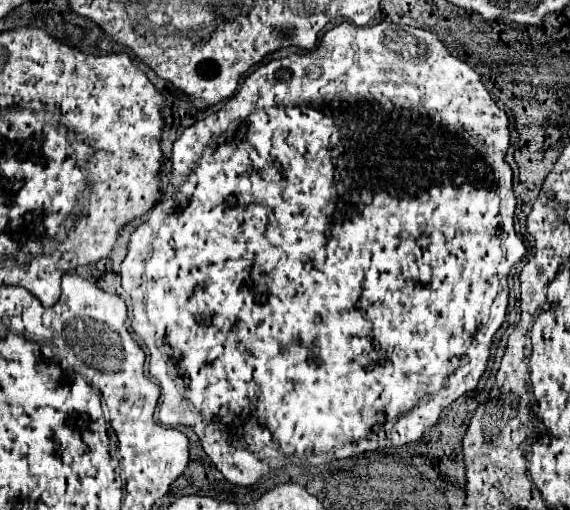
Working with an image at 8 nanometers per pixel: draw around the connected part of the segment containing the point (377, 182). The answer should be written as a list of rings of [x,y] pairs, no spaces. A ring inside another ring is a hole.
[[[344,21],[344,23],[336,25],[334,29],[330,29],[322,37],[322,41],[318,43],[316,49],[260,65],[254,73],[250,73],[242,81],[240,89],[224,103],[224,107],[220,111],[196,121],[182,133],[180,139],[174,141],[174,153],[172,153],[174,159],[172,159],[172,171],[170,171],[168,185],[166,185],[162,197],[158,199],[158,203],[146,213],[146,219],[132,231],[130,243],[128,243],[128,255],[122,261],[122,287],[132,297],[132,309],[136,305],[136,315],[132,317],[130,325],[148,349],[148,355],[150,355],[148,357],[148,371],[150,371],[152,379],[156,379],[160,385],[160,411],[158,411],[160,423],[166,427],[172,427],[172,425],[190,427],[200,437],[200,443],[202,443],[206,455],[216,465],[216,469],[230,483],[240,485],[240,487],[254,485],[262,475],[266,475],[276,465],[280,467],[282,463],[306,463],[308,459],[312,459],[314,465],[320,465],[320,463],[328,463],[332,459],[354,457],[364,451],[378,449],[378,447],[398,447],[398,445],[418,441],[424,435],[424,431],[438,421],[444,407],[448,407],[458,397],[466,395],[468,391],[472,391],[478,385],[478,379],[482,377],[486,363],[488,363],[492,339],[506,317],[510,267],[526,253],[526,247],[514,229],[516,196],[512,191],[512,169],[504,159],[508,147],[510,147],[510,131],[508,131],[506,111],[500,109],[492,101],[490,93],[484,89],[484,85],[480,81],[480,75],[472,67],[468,67],[464,61],[452,57],[448,53],[448,49],[442,45],[442,41],[434,33],[424,31],[424,29],[396,25],[396,23],[378,23],[372,27],[358,27],[354,23]],[[150,255],[166,255],[168,259],[156,259],[156,267],[150,267],[150,271],[148,271],[146,261],[150,259]],[[144,315],[148,315],[150,325],[144,325]],[[310,419],[314,419],[314,423],[304,427],[304,421],[310,421]]]

